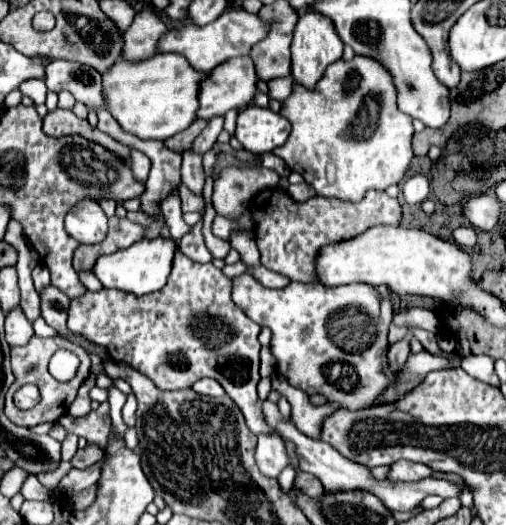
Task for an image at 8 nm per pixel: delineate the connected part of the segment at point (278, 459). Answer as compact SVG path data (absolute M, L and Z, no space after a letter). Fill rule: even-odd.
M258 435L256 463L266 477L278 477L280 471L290 463L286 445L278 435Z

